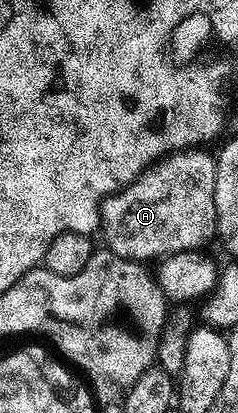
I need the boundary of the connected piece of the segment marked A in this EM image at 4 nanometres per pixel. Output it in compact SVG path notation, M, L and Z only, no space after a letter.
M188 148L166 158L159 159L154 166L147 167L118 194L103 199L99 207L99 224L106 249L119 258L132 258L135 262L146 263L147 258L162 260L169 254L197 250L206 247L210 238L217 234L217 204L215 203L215 185L217 168L215 158L206 154L203 148Z

